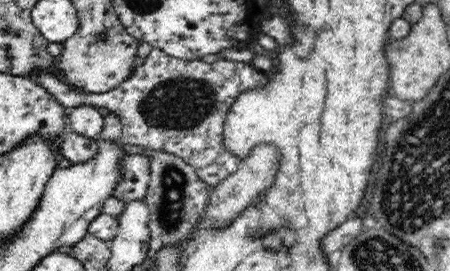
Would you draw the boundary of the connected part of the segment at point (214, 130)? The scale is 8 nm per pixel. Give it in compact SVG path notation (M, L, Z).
M153 48L143 63L131 71L132 80L122 82L122 85L105 93L85 93L74 87L69 87L64 81L55 75L38 75L35 79L36 85L43 87L53 100L59 102L68 109L81 105L92 105L93 107L105 107L111 113L117 114L122 123L122 136L120 141L131 145L145 145L154 150L173 153L191 167L197 170L198 176L208 185L221 183L226 177L237 171L239 162L238 155L229 151L224 146L224 125L226 115L231 106L236 102L239 94L245 91L257 91L265 89L273 73L257 70L253 65L226 60L221 58L214 63L206 63L203 60L182 60L171 57L160 49Z

